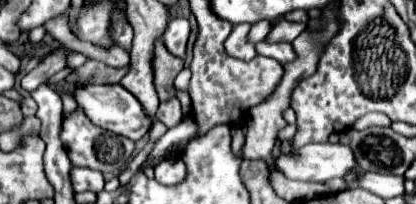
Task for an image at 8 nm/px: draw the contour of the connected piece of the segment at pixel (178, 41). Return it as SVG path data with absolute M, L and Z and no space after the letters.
M172 18L164 34L166 50L178 58L184 58L188 36L190 36L190 22L186 18Z

